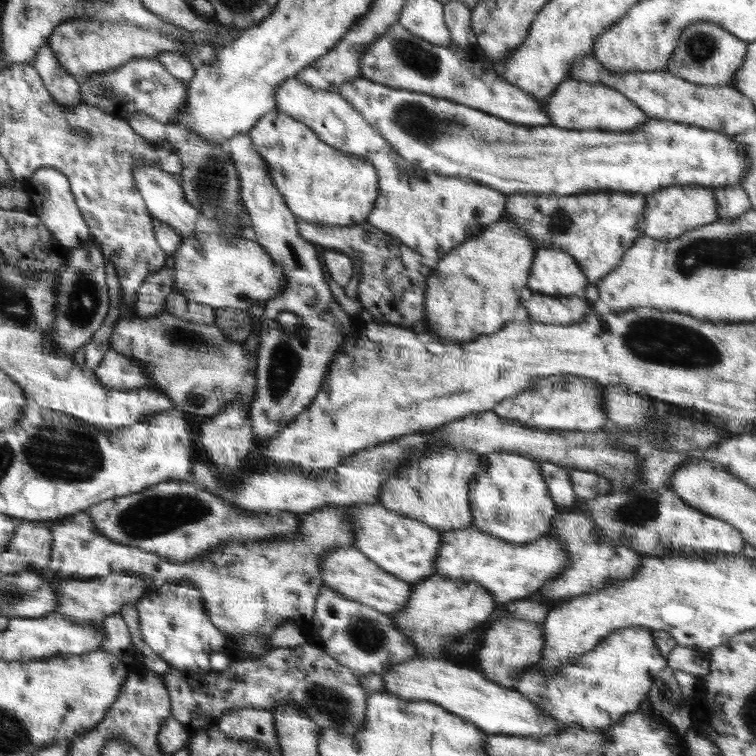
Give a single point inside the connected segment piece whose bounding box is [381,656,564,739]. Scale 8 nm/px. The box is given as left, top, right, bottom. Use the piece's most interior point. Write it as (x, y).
(465, 691)

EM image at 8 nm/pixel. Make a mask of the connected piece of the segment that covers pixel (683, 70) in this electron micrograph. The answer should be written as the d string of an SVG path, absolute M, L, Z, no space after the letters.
M697 20L682 31L665 70L699 85L728 85L738 67L744 62L747 50L748 43L739 40L719 24Z

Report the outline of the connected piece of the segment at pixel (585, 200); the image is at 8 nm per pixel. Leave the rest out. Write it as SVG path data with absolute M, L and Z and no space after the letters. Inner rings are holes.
M596 191L588 193L559 194L514 193L507 195L505 210L509 217L524 231L537 249L558 249L566 251L579 264L590 285L596 285L624 258L624 254L637 238L644 237L644 209L646 197L641 192L624 193L620 191Z

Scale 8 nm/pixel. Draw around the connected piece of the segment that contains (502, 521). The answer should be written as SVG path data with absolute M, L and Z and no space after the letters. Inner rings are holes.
M488 453L481 455L480 468L474 480L469 482L468 498L472 504L473 527L512 544L534 542L551 530L552 517L558 511L542 476L540 462L516 453Z

